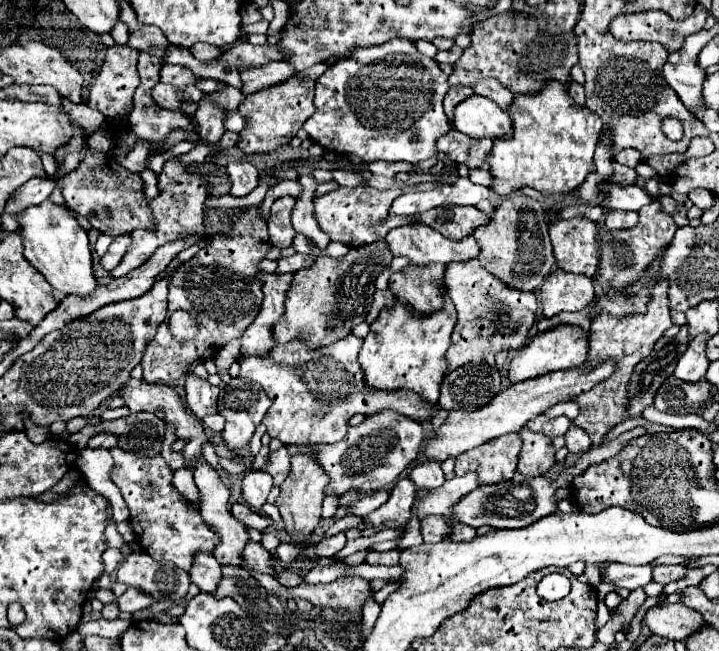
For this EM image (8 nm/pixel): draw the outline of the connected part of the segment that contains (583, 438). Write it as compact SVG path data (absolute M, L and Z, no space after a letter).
M571 423L569 431L565 433L565 441L567 441L569 453L575 453L575 451L585 451L585 449L589 449L589 445L591 445L591 439L589 439L589 435L585 433L585 429L577 427L575 423Z

